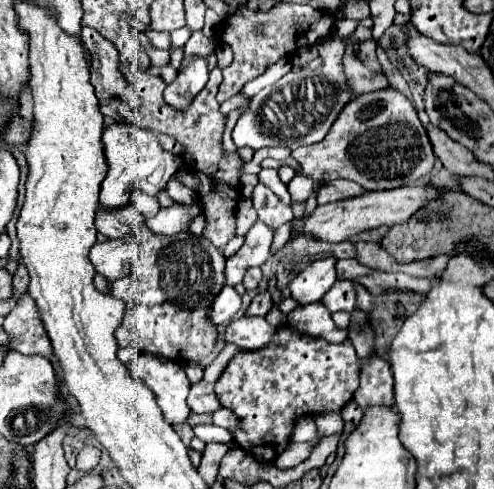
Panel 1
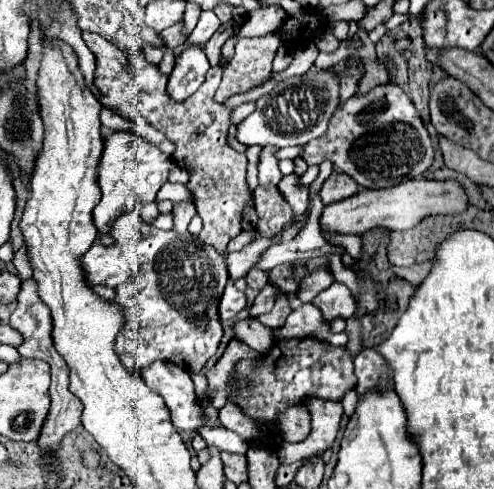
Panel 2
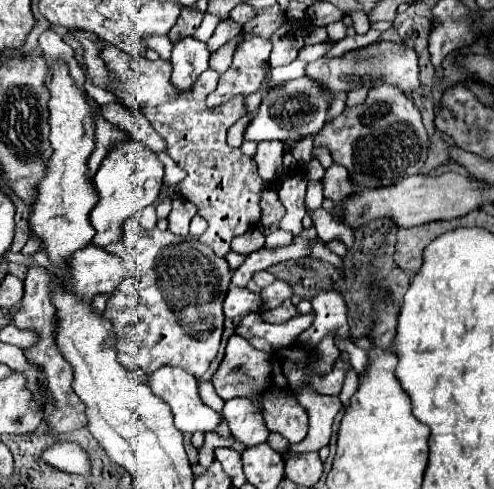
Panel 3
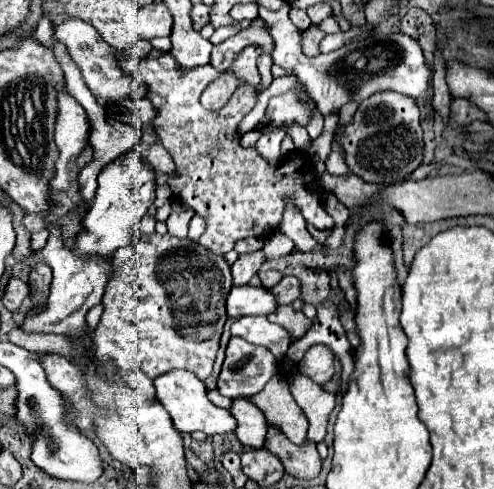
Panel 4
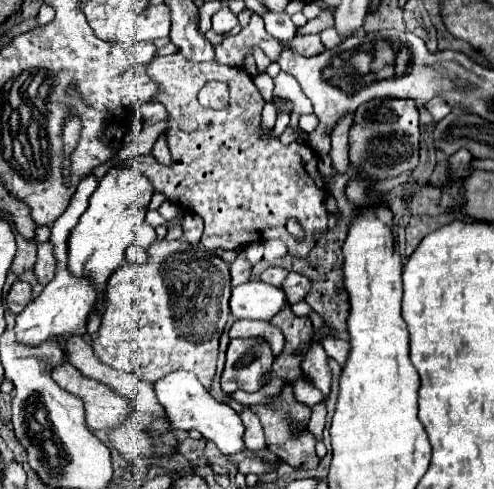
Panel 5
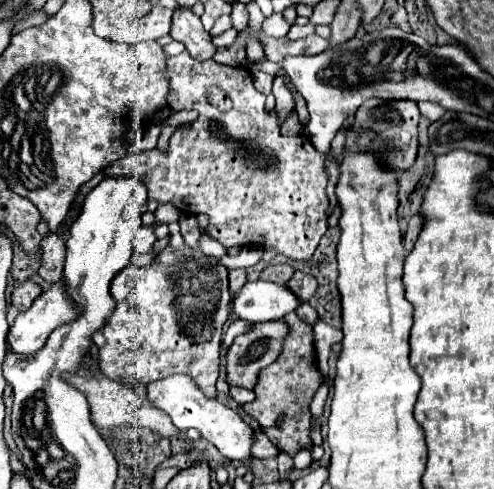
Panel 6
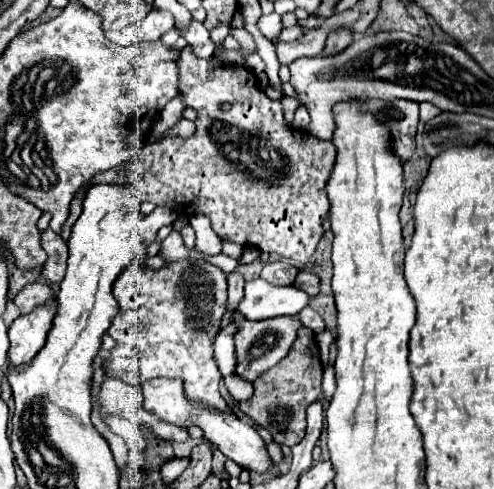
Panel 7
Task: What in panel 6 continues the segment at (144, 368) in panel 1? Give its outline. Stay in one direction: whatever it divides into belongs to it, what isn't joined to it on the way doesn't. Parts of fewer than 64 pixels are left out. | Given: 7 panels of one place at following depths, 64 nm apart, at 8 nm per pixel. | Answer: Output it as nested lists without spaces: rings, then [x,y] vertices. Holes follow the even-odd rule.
[[[174,374],[148,384],[148,398],[156,408],[164,410],[172,418],[178,430],[196,428],[202,434],[202,438],[212,442],[222,452],[224,458],[238,460],[238,462],[250,460],[250,446],[254,442],[252,428],[232,408],[220,404],[214,398],[204,396],[188,374]]]

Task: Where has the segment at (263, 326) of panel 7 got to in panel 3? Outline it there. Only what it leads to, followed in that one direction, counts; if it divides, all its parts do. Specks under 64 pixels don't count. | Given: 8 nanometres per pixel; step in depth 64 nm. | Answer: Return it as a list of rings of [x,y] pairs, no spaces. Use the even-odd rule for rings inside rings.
[[[232,336],[226,356],[212,376],[216,394],[222,400],[236,396],[258,398],[258,392],[264,392],[264,380],[268,380],[268,356],[242,336]]]

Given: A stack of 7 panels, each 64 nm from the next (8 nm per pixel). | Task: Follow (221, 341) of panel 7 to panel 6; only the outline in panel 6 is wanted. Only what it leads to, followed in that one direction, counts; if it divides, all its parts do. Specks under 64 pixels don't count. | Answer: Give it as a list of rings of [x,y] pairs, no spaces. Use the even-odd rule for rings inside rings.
[[[234,320],[234,322],[230,324],[226,336],[224,336],[224,350],[230,348],[230,344],[232,344],[232,340],[234,340],[236,336],[246,334],[246,332],[250,332],[250,330],[252,330],[252,324],[248,324],[248,322],[244,322],[244,320]]]

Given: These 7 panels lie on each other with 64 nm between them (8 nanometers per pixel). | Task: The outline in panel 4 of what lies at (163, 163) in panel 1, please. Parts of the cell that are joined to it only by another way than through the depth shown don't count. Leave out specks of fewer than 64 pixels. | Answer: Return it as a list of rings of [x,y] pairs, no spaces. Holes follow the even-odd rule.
[[[136,148],[120,154],[116,160],[106,164],[98,174],[96,196],[84,216],[84,232],[76,238],[76,252],[80,256],[100,254],[102,258],[112,258],[114,250],[126,246],[134,234],[134,224],[142,214],[148,212],[156,194],[156,170],[154,166],[140,156]]]

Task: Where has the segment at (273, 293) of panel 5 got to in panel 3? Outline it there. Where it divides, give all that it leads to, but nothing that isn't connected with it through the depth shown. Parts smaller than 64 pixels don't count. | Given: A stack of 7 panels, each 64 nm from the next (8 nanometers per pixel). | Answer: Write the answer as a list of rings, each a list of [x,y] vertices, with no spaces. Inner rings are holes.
[[[230,284],[228,294],[224,298],[224,316],[226,318],[242,318],[250,312],[258,312],[262,306],[260,294],[250,292],[248,288],[238,288]]]

